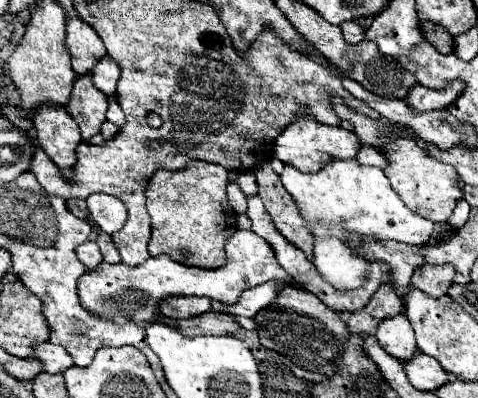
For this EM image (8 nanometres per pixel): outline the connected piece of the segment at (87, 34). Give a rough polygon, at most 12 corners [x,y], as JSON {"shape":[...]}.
{"shape":[[80,17],[66,25],[66,47],[78,75],[106,55],[102,39]]}

